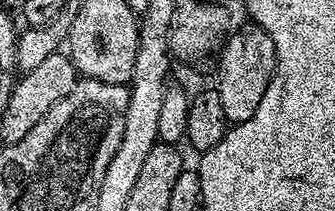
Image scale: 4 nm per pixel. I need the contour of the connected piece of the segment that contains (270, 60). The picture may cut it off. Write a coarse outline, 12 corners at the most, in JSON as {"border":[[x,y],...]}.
{"border":[[246,25],[218,52],[228,124],[257,113],[275,72],[273,37]]}

